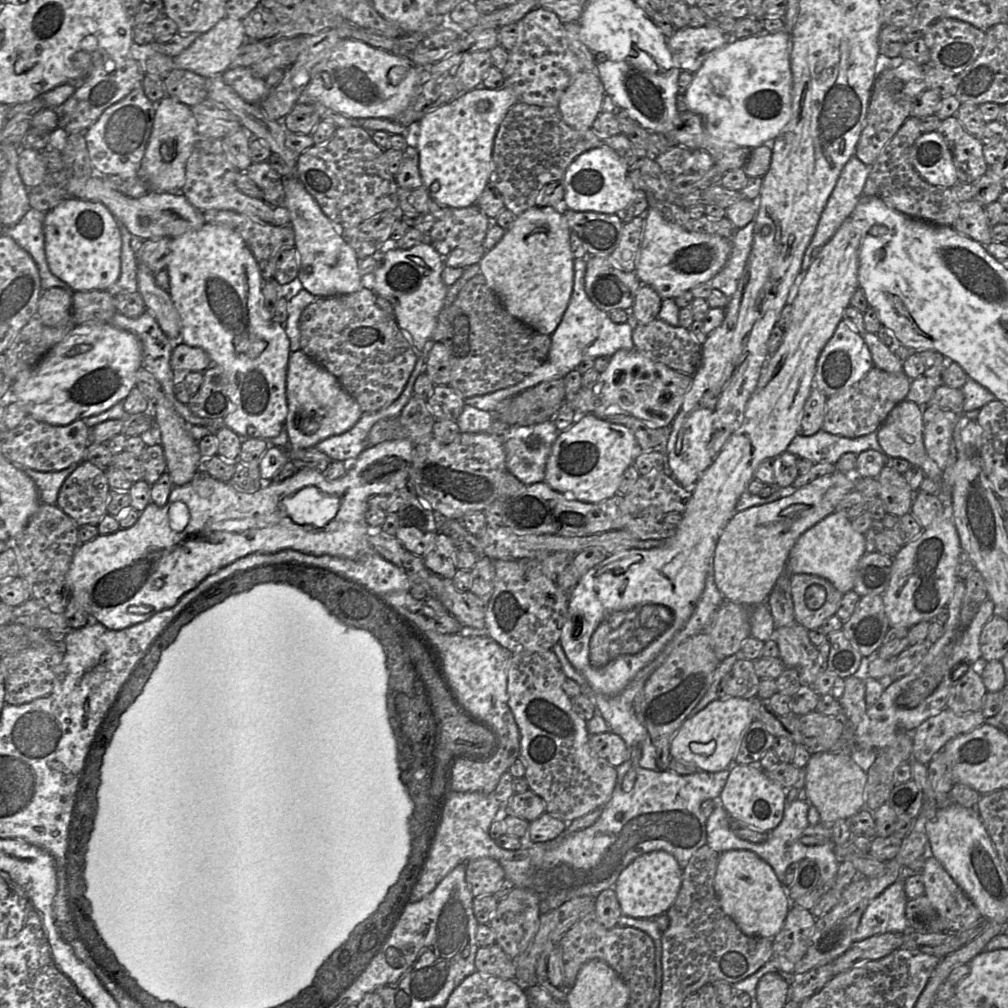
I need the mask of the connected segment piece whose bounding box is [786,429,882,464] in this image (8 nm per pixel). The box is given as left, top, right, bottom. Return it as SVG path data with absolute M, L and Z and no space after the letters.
M823 429L811 436L798 433L786 451L797 457L810 460L813 464L836 464L845 453L851 452L858 455L866 450L882 451L878 442L877 431L856 438L830 434Z

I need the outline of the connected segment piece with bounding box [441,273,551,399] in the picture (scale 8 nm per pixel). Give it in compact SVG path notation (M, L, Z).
M480 273L461 288L449 308L446 334L441 342L449 351L449 386L466 399L522 381L547 359L551 336L539 333L510 315Z

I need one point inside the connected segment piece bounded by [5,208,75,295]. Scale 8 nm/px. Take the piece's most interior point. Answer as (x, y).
(28, 233)

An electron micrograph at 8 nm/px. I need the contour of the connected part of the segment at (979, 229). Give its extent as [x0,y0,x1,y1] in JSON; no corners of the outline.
[953,200,991,246]

